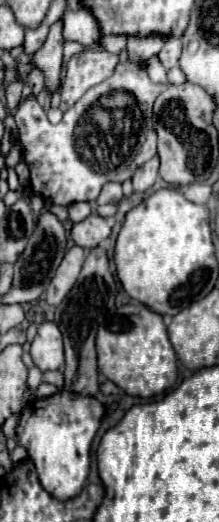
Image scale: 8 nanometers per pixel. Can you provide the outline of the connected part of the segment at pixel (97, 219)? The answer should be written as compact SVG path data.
M90 214L86 220L74 222L72 230L70 230L70 238L74 240L74 244L78 244L82 248L98 246L100 240L106 236L110 236L110 226L108 226L106 218L102 218L98 214Z

